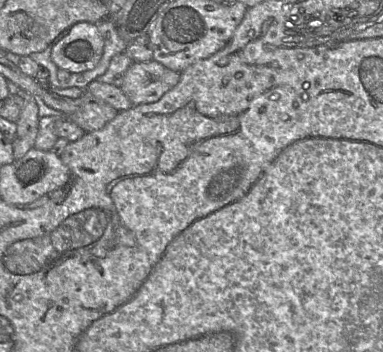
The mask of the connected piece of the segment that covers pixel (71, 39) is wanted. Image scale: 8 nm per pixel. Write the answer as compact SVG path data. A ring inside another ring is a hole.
M78 22L53 47L51 58L58 68L79 73L94 69L103 50L104 40L97 24Z

